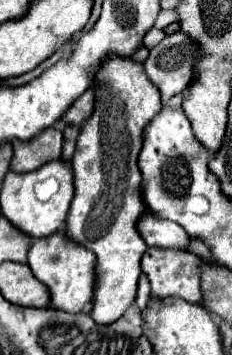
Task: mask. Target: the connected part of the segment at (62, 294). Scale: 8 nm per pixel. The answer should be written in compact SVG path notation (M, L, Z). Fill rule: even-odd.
M64 231L50 235L48 239L36 239L28 249L28 267L34 277L48 287L50 309L80 313L88 299L92 299L92 253L84 251L84 247L64 243Z

